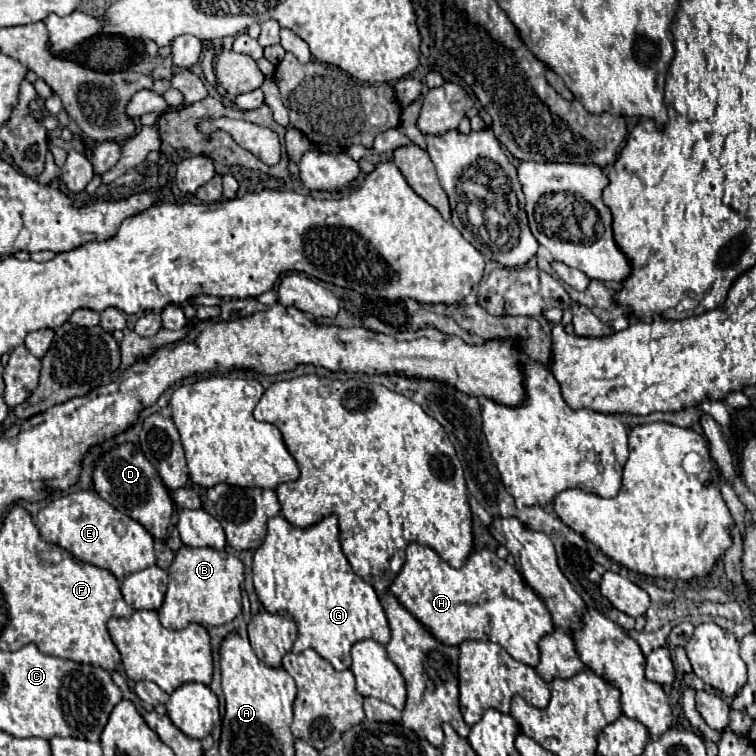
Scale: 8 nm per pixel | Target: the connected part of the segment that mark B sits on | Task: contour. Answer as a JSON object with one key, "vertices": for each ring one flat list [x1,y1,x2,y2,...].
{"vertices":[[191,547,179,549,169,567,171,581,163,607,159,609,161,625,167,629,185,629,189,623,215,627,233,621,241,613,241,583,245,579,243,571,243,563,225,551]]}

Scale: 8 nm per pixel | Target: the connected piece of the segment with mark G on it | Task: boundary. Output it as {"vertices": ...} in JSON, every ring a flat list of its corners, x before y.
{"vertices":[[283,515,269,519,269,531,263,545,253,555,253,583,259,601,269,613,289,613,289,617,297,623,299,635,293,643,293,653,303,653,305,649,315,649,323,659,327,659,337,671,345,671,351,667,351,647,363,639,375,639,381,645,387,645,391,639,389,623,381,601,375,589,365,583,359,575,353,573,347,557,341,551,339,541,339,525,337,517,329,515,323,521,299,529,291,525]]}

